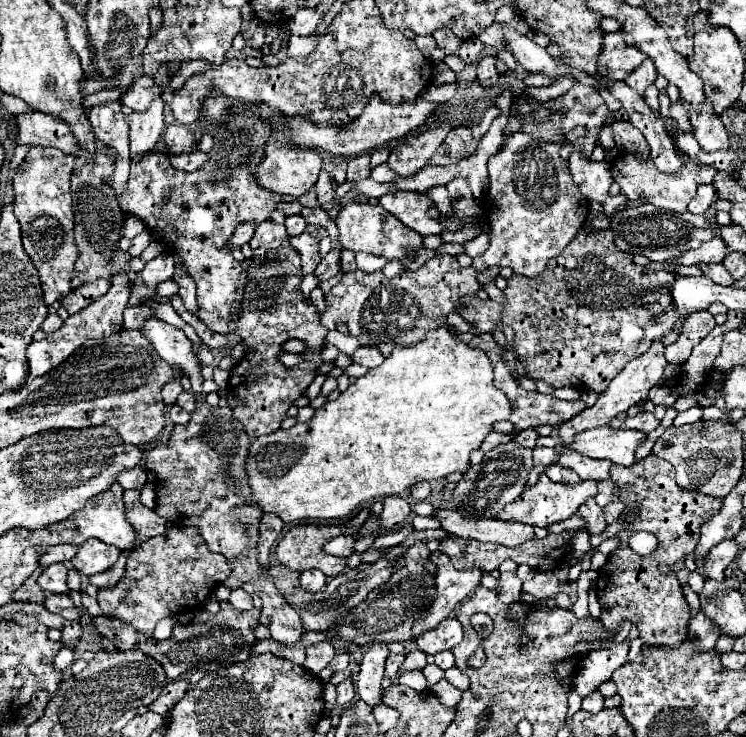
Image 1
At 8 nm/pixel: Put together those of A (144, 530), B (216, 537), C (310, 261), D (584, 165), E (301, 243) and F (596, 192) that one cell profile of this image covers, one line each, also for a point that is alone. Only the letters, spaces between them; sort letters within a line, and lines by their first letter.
A
B
C E
D F

